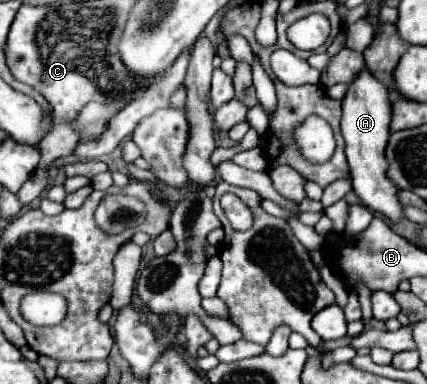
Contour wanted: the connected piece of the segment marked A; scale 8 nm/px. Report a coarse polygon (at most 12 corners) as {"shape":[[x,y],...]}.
{"shape":[[368,67],[342,99],[342,137],[360,201],[402,219],[386,177],[390,93]]}

